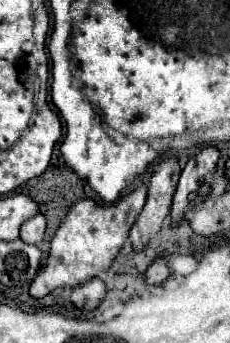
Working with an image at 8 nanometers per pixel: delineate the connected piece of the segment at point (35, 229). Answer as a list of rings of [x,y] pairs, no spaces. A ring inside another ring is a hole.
[[[33,217],[29,221],[25,221],[25,225],[21,225],[21,239],[29,245],[39,245],[45,237],[45,217]]]

